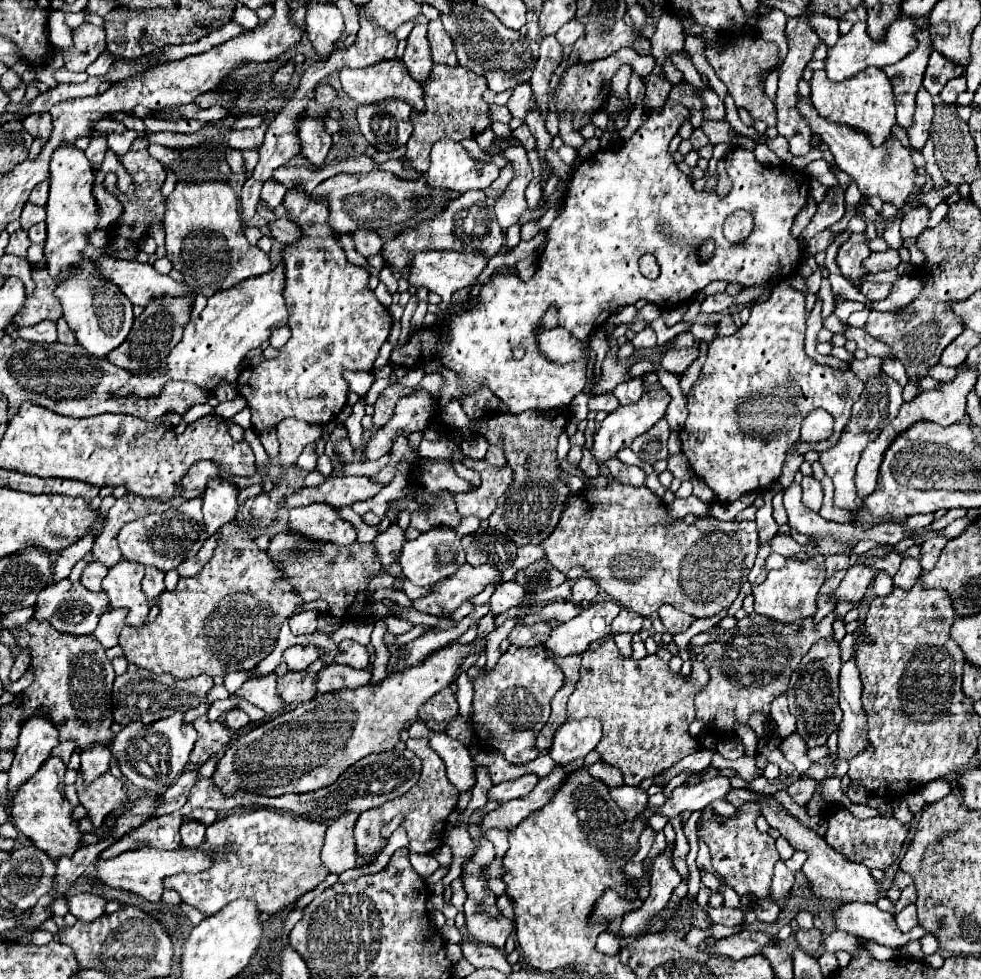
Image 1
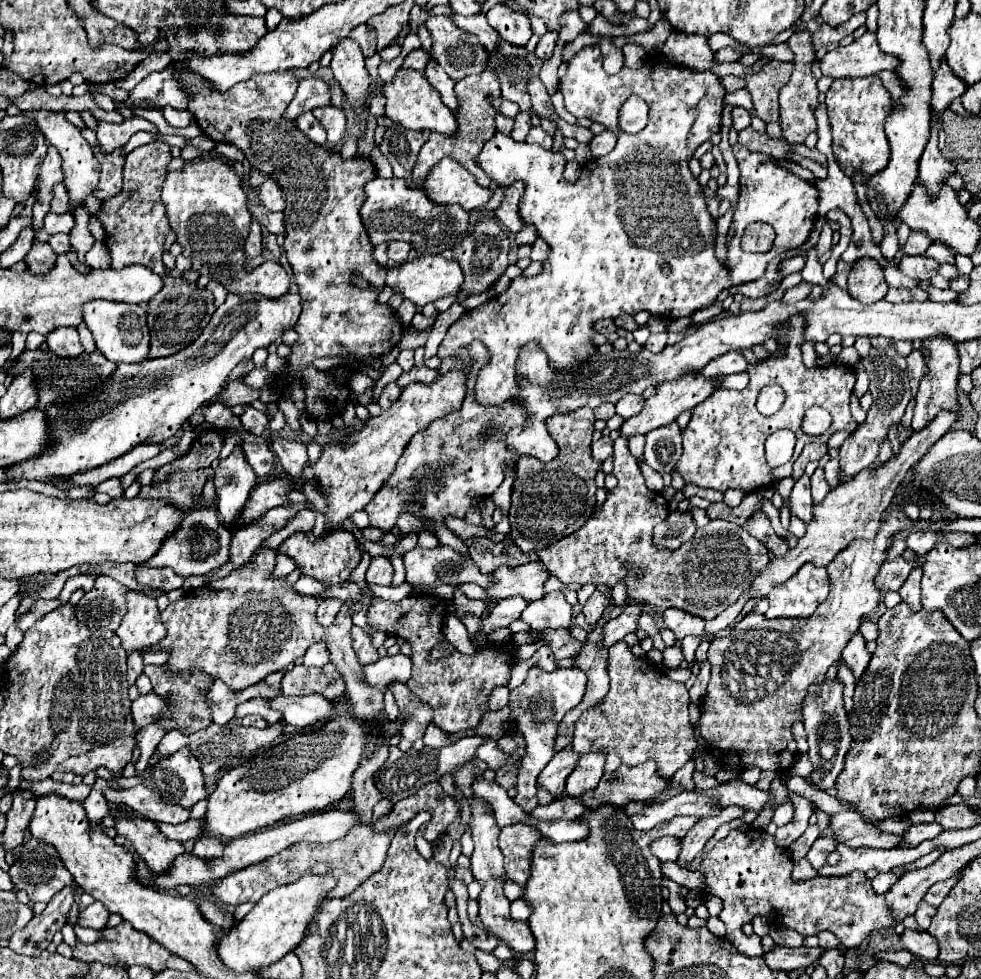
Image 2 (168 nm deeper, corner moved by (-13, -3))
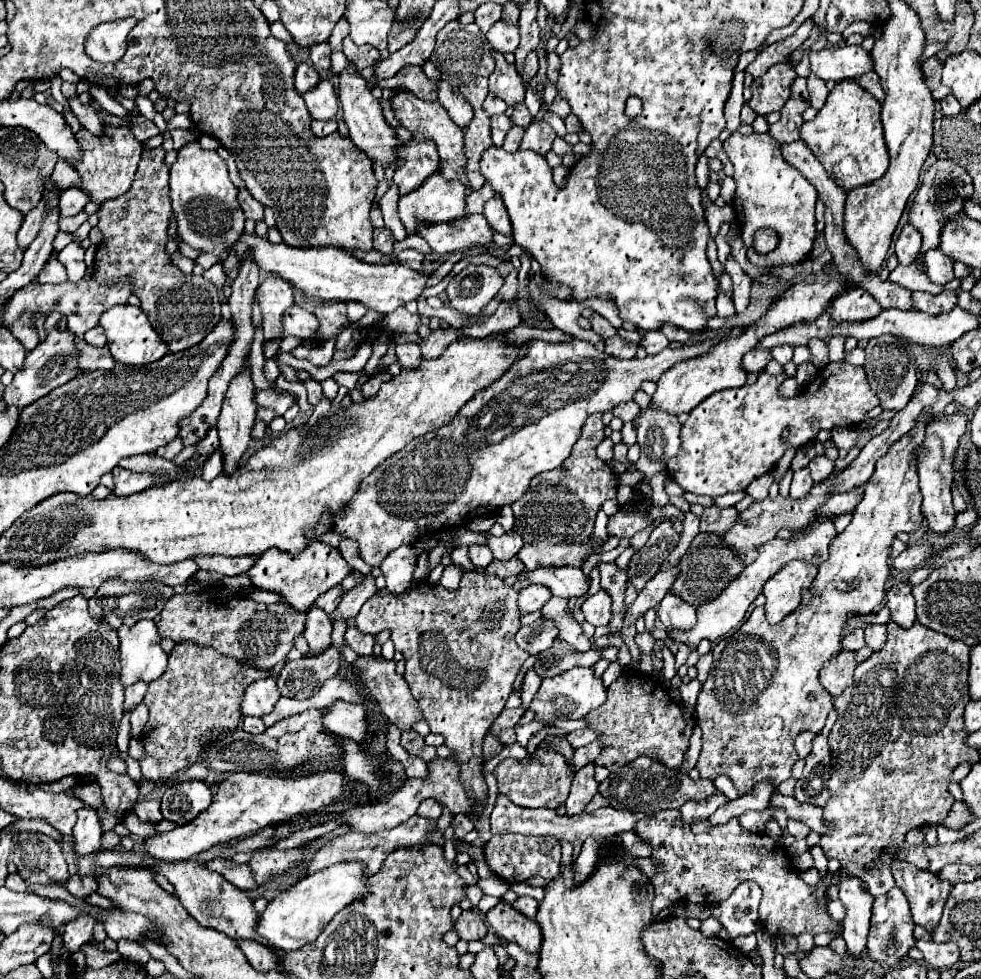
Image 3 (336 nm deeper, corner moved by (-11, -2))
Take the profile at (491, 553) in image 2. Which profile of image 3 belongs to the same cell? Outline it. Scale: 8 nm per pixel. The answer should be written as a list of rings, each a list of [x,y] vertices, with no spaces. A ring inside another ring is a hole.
[[[512,557],[508,561],[498,561],[494,559],[488,567],[486,567],[486,575],[498,575],[498,577],[514,577],[520,575],[524,571],[522,561],[518,561],[518,557]]]

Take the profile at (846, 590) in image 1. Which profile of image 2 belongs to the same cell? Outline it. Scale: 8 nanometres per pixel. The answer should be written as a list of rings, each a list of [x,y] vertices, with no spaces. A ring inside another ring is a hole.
[[[902,556],[896,557],[891,560],[886,560],[880,572],[876,574],[874,582],[876,588],[880,592],[888,592],[888,590],[900,590],[900,586],[904,584],[904,580],[908,578],[910,570],[919,566],[917,560],[905,560]]]

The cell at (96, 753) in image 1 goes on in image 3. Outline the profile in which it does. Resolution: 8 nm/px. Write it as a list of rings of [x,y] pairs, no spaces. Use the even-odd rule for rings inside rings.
[[[92,807],[78,811],[78,821],[74,825],[74,851],[82,857],[100,851],[100,837],[102,825]]]

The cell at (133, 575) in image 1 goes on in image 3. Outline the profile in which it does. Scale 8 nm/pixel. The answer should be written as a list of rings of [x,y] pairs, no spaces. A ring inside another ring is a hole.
[[[142,619],[134,627],[120,627],[118,637],[120,637],[120,673],[118,673],[118,679],[122,681],[124,687],[128,687],[136,681],[150,683],[166,671],[168,655],[160,647],[160,635],[156,631],[154,621]]]

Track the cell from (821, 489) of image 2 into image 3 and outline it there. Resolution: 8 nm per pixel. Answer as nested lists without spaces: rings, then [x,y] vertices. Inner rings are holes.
[[[818,455],[818,457],[814,457],[812,461],[810,461],[810,473],[812,473],[812,479],[816,481],[816,483],[820,483],[820,481],[824,481],[832,471],[834,471],[834,463],[836,461],[832,461],[832,459],[828,459],[826,455]]]

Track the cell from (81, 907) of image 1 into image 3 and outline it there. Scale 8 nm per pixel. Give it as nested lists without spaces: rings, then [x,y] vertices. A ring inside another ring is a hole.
[[[88,915],[78,917],[76,921],[70,921],[64,929],[64,947],[68,949],[68,953],[76,953],[80,951],[80,947],[88,945],[92,941],[92,929],[94,929],[94,919],[90,919]]]

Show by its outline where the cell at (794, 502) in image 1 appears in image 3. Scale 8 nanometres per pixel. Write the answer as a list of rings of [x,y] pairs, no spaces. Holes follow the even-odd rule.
[[[808,467],[794,471],[794,479],[792,479],[792,485],[790,485],[790,497],[792,499],[804,497],[812,489],[812,485],[814,485],[814,481],[810,477],[810,469]]]

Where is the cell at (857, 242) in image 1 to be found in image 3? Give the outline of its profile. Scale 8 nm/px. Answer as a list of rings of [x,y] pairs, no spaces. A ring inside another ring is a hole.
[[[862,287],[846,289],[832,303],[832,321],[868,321],[882,311],[880,303]]]

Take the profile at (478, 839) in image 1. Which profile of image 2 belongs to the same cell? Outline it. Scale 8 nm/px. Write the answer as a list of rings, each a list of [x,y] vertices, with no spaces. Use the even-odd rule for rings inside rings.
[[[532,666],[528,672],[526,682],[512,690],[512,698],[510,698],[510,716],[512,716],[512,724],[516,724],[516,730],[522,734],[524,742],[526,742],[526,754],[522,756],[522,764],[520,764],[520,774],[518,774],[518,794],[514,798],[514,802],[524,810],[524,812],[532,812],[538,806],[538,798],[536,798],[536,776],[540,774],[540,770],[554,758],[556,750],[554,750],[554,740],[556,740],[556,730],[560,720],[564,718],[564,714],[568,710],[572,710],[584,694],[586,688],[586,674],[580,668],[556,668],[554,672],[546,672],[540,666]]]

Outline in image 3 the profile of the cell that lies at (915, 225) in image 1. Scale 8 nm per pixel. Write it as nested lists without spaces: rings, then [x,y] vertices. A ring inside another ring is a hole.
[[[906,225],[896,243],[894,243],[894,255],[898,257],[900,265],[910,265],[916,261],[918,257],[918,251],[920,251],[920,245],[922,245],[922,237],[920,233],[912,227],[912,225]]]

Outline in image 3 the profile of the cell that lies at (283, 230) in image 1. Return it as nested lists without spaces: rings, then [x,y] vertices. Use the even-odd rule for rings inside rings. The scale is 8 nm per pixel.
[[[240,189],[240,191],[238,191],[238,201],[240,201],[240,207],[242,207],[246,219],[252,219],[252,221],[260,221],[260,219],[262,219],[264,207],[258,205],[258,201],[252,199],[246,189]]]

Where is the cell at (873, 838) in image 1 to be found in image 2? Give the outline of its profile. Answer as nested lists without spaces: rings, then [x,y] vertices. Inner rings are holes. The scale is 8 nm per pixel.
[[[930,822],[930,824],[912,824],[902,834],[904,846],[900,846],[900,848],[914,848],[920,842],[924,842],[926,838],[936,838],[940,832],[942,832],[942,826],[936,824],[936,822]]]

